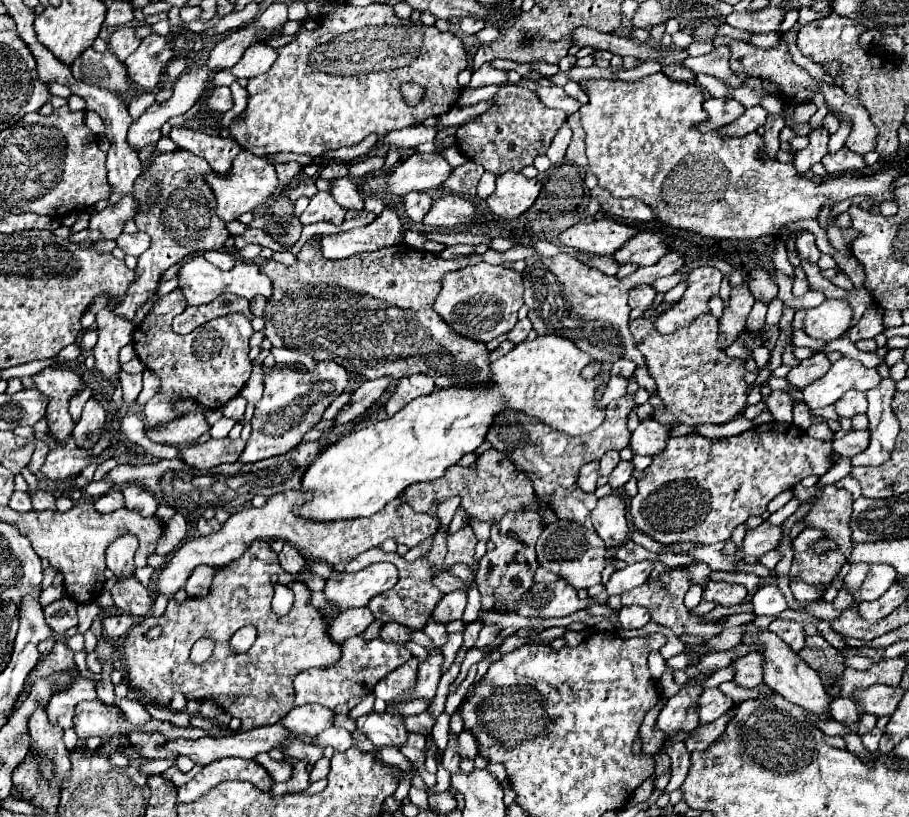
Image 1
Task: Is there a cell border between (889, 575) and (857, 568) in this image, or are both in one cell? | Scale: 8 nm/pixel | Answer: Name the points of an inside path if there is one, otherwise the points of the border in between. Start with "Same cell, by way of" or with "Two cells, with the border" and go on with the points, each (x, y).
Two cells, with the border (852, 592), (857, 591), (860, 588), (860, 585), (863, 584), (865, 578), (867, 577), (867, 574), (869, 573), (870, 565)

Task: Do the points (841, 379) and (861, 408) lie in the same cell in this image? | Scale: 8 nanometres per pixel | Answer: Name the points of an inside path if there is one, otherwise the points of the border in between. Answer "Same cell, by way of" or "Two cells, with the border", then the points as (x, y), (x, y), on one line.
Two cells, with the border (833, 405), (835, 404), (835, 402), (838, 402), (849, 390), (856, 390), (866, 393)

